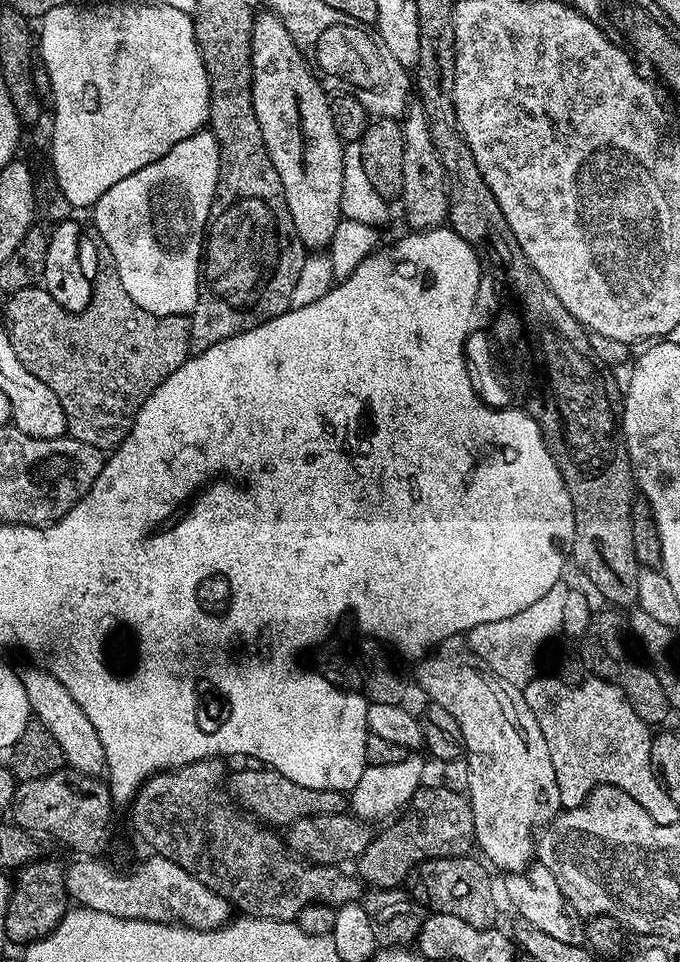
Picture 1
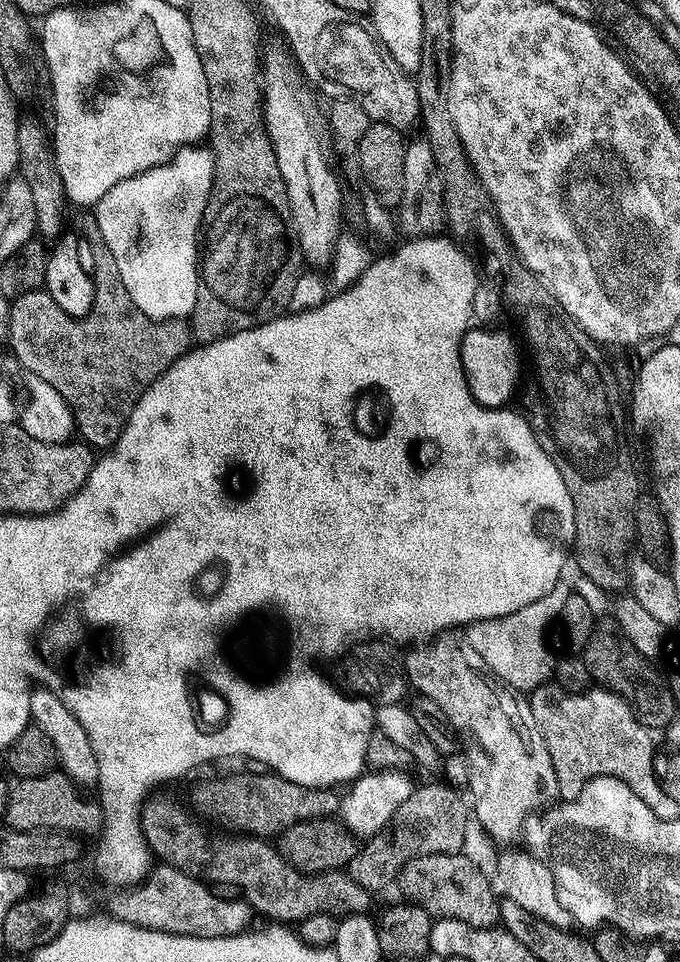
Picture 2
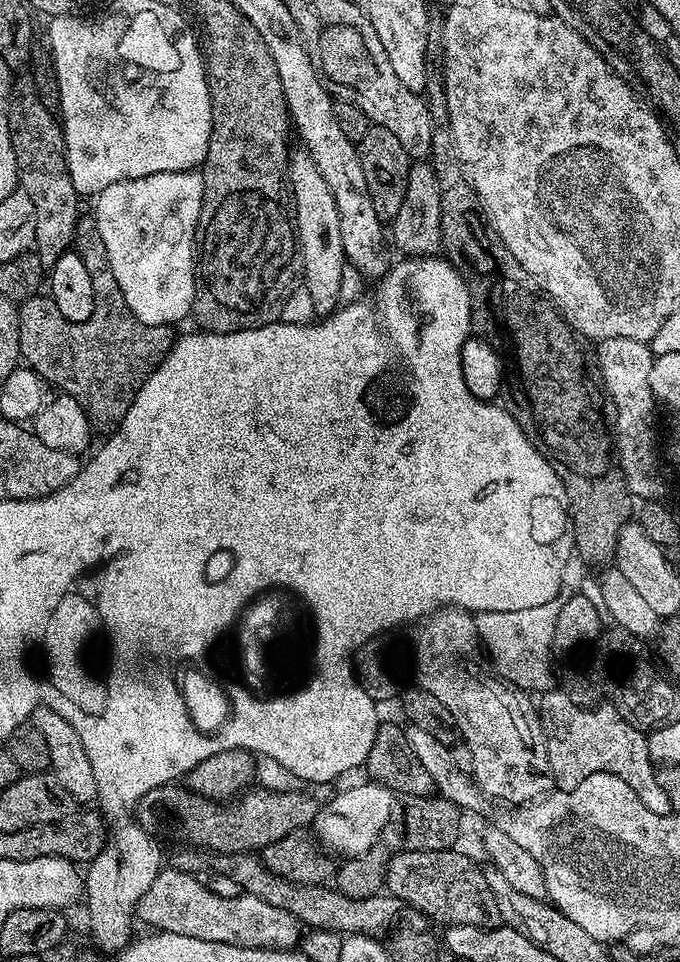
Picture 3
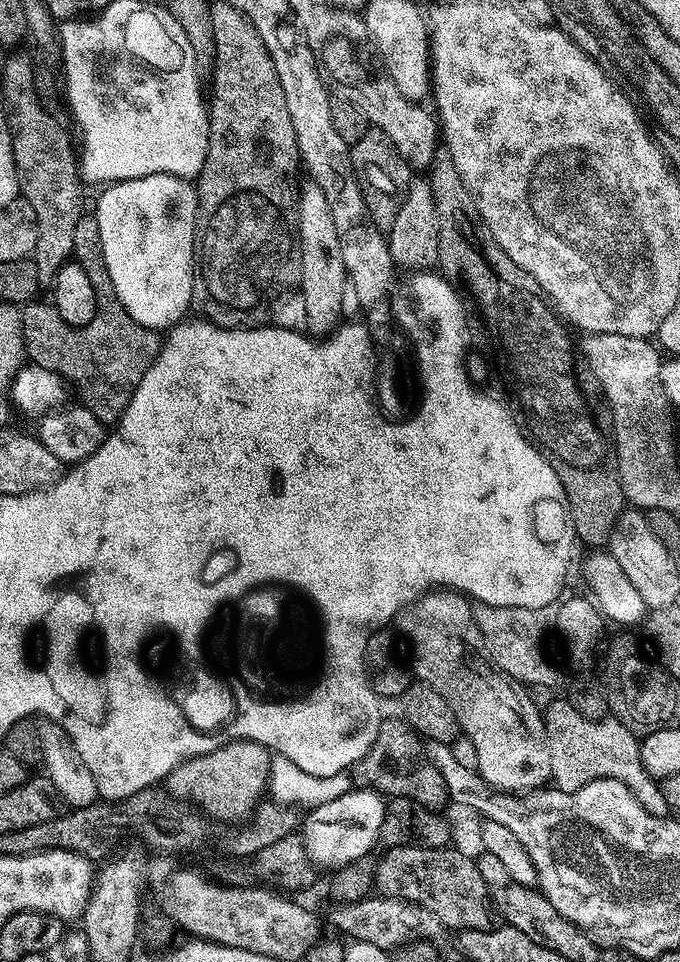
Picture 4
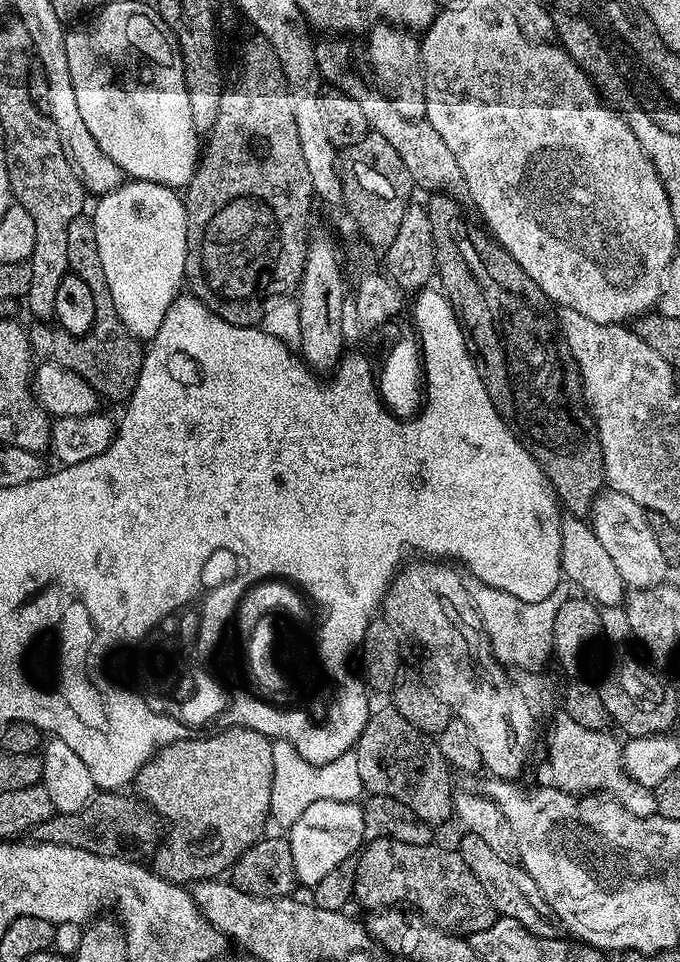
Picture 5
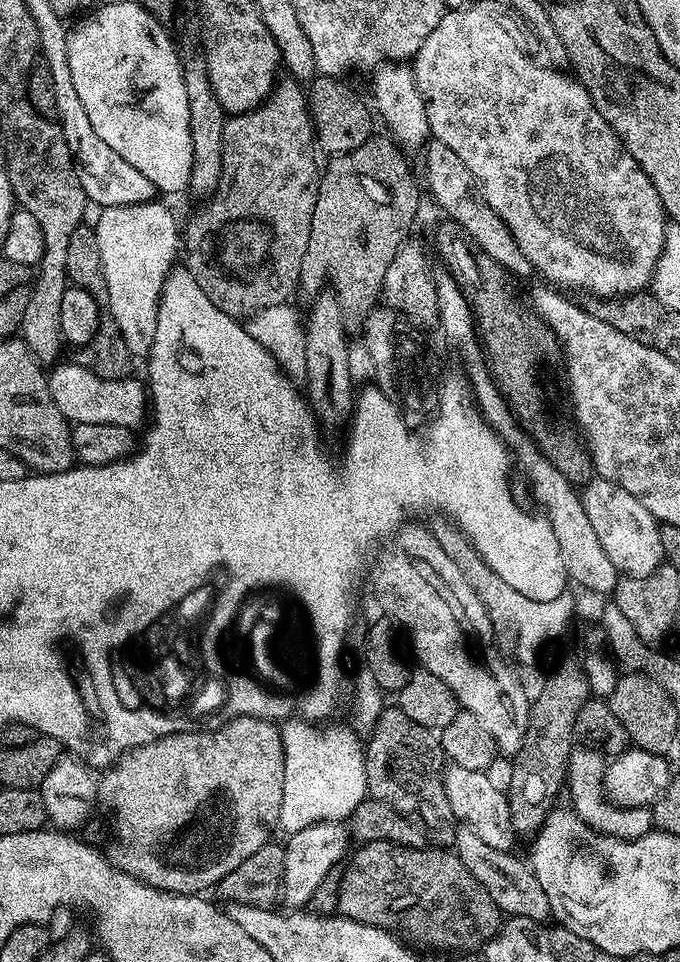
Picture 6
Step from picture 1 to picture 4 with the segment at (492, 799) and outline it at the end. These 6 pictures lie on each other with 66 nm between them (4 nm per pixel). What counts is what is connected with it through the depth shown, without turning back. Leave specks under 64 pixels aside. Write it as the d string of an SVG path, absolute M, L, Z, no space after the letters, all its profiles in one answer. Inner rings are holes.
M432 590L419 597L407 610L401 611L399 624L405 638L412 643L410 668L415 679L438 690L438 694L450 702L450 710L454 710L458 718L461 733L474 742L474 750L478 754L475 771L480 773L481 778L493 788L513 794L545 787L553 779L554 773L550 766L550 750L546 746L541 709L536 709L535 702L528 697L527 687L513 683L486 655L485 638L475 621L473 605L455 590Z

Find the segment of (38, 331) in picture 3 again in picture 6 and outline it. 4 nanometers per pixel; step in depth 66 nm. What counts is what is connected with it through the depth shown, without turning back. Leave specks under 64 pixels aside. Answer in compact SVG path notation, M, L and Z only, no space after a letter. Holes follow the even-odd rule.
M81 222L76 227L74 234L70 234L70 246L66 250L66 270L68 279L75 287L85 288L87 292L92 292L98 302L100 309L100 325L98 334L90 338L90 342L79 349L80 352L74 356L75 363L86 366L94 374L102 378L111 380L122 380L129 375L128 367L134 360L134 354L126 346L114 318L110 314L108 307L108 291L106 290L106 274L102 266L102 254L98 254L98 238L93 225Z

